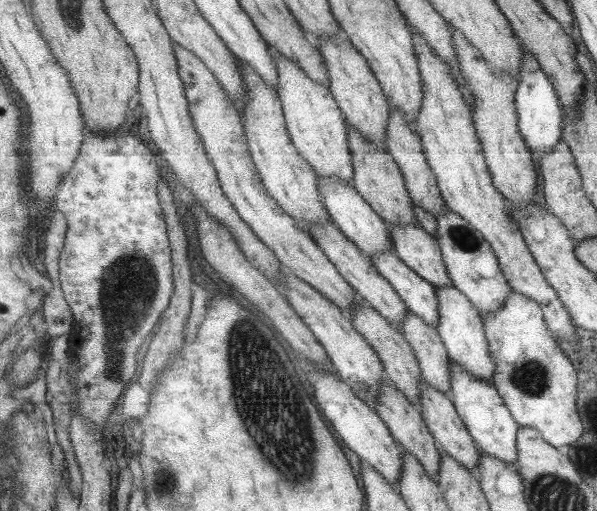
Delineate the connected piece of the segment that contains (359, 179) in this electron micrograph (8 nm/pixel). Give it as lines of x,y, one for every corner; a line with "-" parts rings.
352,124
348,126
348,147
352,153
352,166
354,167
353,186
360,192
360,196
368,205
388,224
399,226
419,225
415,211
412,208
413,200
406,189
404,175
394,157
387,148
376,146
364,138

